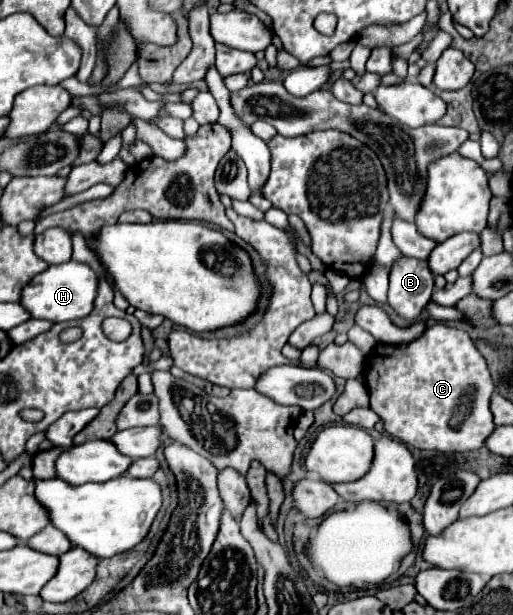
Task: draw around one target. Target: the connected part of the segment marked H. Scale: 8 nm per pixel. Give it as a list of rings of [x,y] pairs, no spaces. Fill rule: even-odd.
[[[68,260],[64,264],[50,266],[46,272],[34,276],[30,284],[22,290],[20,304],[32,314],[32,318],[42,318],[50,322],[66,322],[74,318],[84,318],[94,308],[94,298],[98,294],[98,274],[82,262]]]

